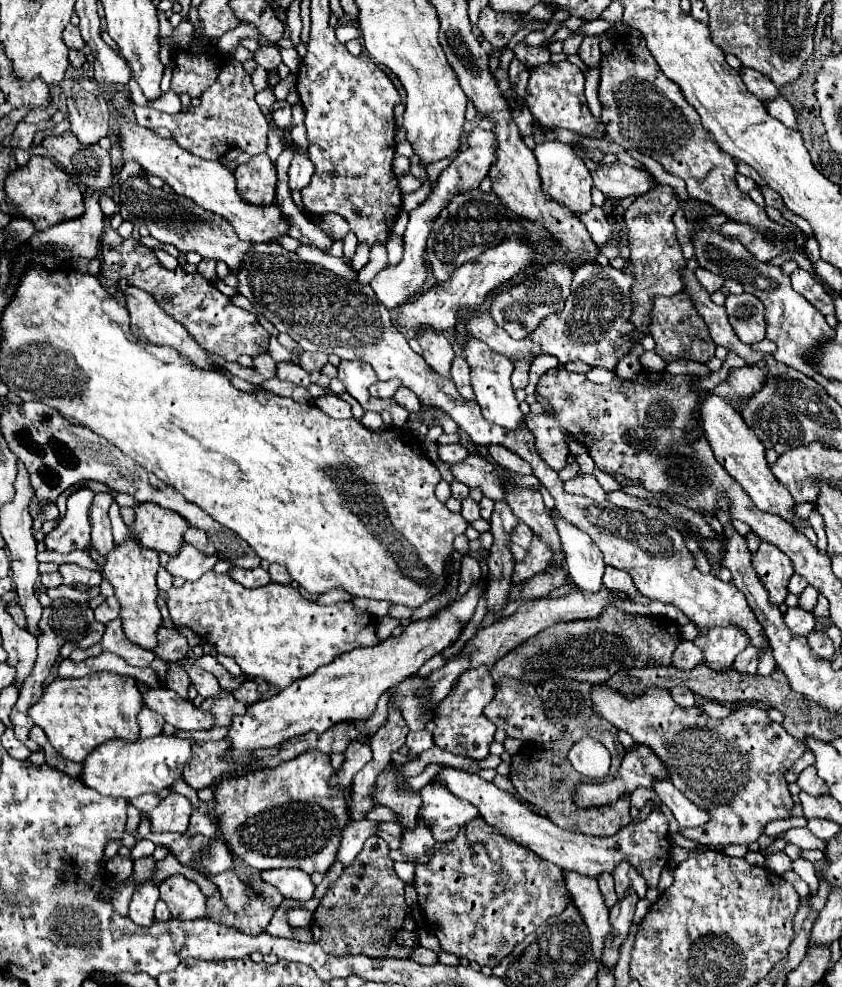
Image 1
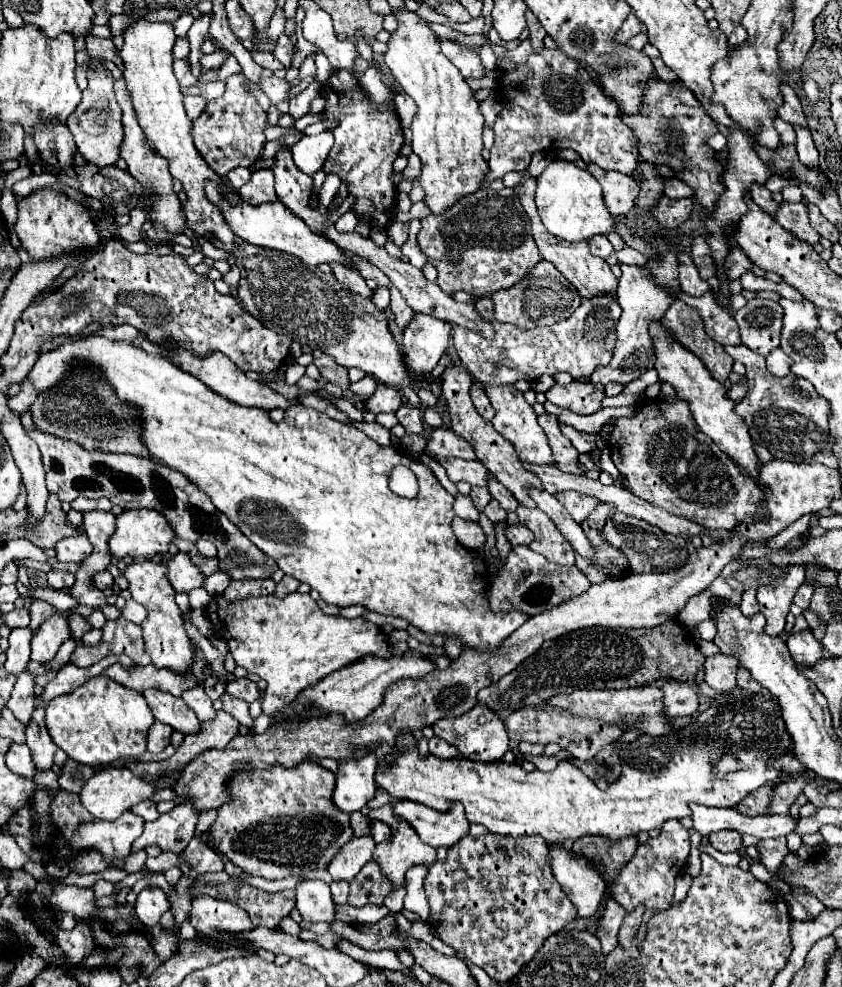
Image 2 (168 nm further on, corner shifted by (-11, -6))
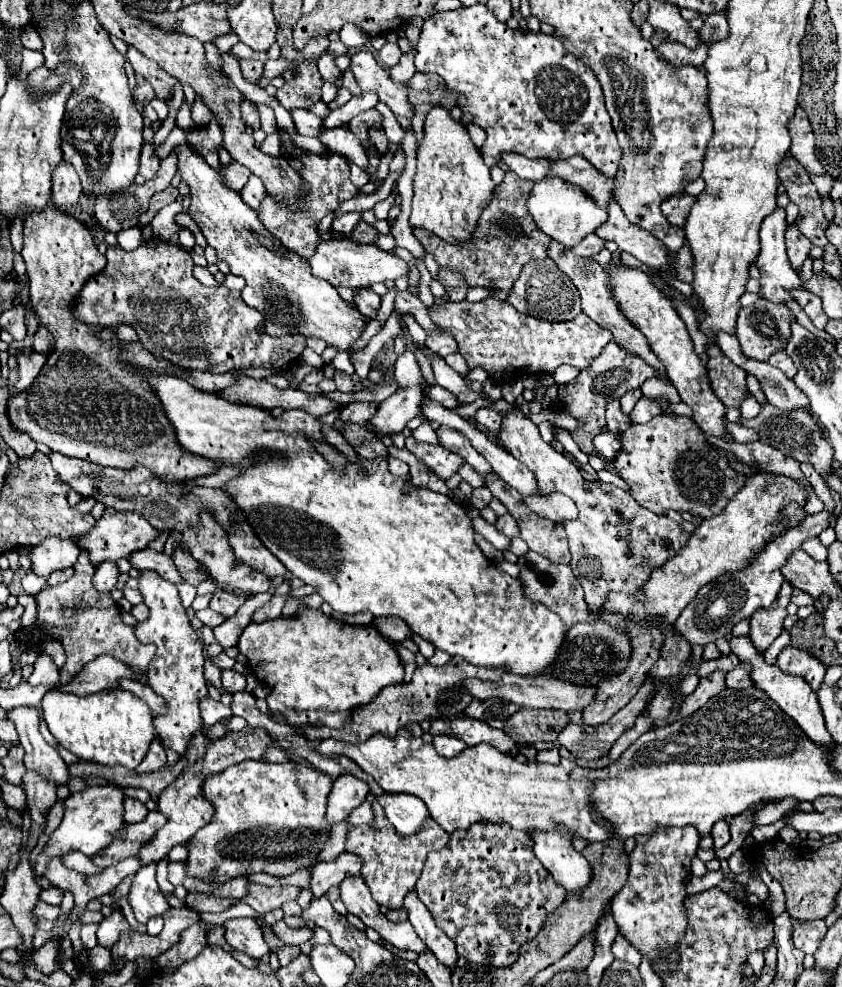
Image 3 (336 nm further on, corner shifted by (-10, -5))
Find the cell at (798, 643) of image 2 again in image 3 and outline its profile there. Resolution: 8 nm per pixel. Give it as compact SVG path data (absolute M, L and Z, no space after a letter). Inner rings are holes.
M793 646L783 648L783 652L777 658L777 664L787 674L797 674L797 676L805 678L813 686L813 690L819 690L819 684L825 676L825 666L821 666L821 662L817 662L817 658L813 658L809 652L801 650L801 648L793 648Z

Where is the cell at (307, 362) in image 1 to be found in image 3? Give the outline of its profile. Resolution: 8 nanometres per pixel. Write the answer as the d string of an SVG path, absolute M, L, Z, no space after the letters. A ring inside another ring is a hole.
M335 370L335 378L333 380L335 380L339 392L353 392L353 388L355 388L353 380L345 372L341 372L341 370Z

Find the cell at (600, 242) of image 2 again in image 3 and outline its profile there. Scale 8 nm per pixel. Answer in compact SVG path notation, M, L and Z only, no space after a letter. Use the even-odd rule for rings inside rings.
M589 234L589 236L583 238L583 242L581 242L579 246L573 248L573 252L575 252L577 256L587 256L587 258L591 258L591 256L599 254L603 248L605 248L605 240L599 238L597 234Z

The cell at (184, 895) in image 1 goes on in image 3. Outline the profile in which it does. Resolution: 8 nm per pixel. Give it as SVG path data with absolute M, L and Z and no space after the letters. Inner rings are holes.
M231 918L225 922L225 940L233 950L245 952L251 958L269 954L269 946L263 940L263 932L253 918Z

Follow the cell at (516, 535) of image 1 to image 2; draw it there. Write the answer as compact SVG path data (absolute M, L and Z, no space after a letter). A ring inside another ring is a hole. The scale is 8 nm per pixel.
M516 523L506 529L506 539L510 541L512 547L528 545L532 541L532 531L526 531L526 527L522 527L522 523Z

